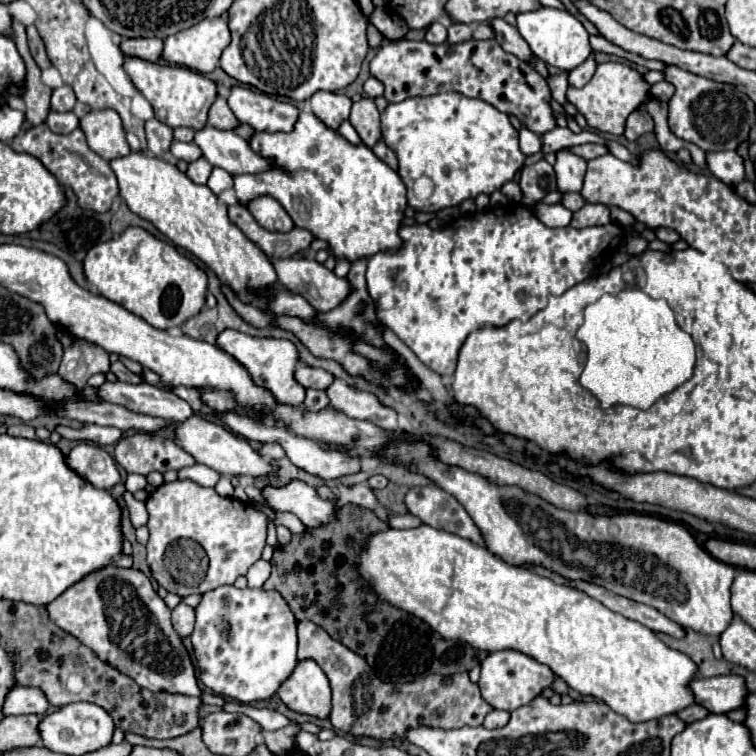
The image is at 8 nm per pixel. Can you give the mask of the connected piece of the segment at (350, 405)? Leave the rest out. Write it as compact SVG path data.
M335 378L333 384L325 390L329 396L329 408L355 418L355 420L369 420L383 430L397 428L397 414L391 408L379 404L379 400L369 392L357 392L347 386L343 380Z

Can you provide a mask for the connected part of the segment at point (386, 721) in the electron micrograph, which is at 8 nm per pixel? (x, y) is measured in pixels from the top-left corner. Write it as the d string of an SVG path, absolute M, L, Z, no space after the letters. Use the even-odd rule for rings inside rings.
M303 620L297 624L299 632L299 660L315 660L327 674L333 690L331 724L335 730L351 734L353 738L375 738L379 742L401 742L405 732L417 726L431 726L443 730L455 730L463 726L481 726L483 718L493 710L481 700L477 684L473 684L467 672L453 676L427 676L425 680L407 684L389 684L379 678L371 678L369 664L355 652L333 640L321 626Z

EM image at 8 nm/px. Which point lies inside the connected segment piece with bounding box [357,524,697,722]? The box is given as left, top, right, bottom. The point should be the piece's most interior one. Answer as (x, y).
(461, 590)

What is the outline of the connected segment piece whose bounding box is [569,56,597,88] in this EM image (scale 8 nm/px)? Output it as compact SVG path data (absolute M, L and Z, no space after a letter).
M589 56L589 60L585 60L585 64L581 64L579 68L575 68L575 70L569 72L569 84L573 88L583 88L591 80L595 68L597 68L597 64L595 64L593 56Z

